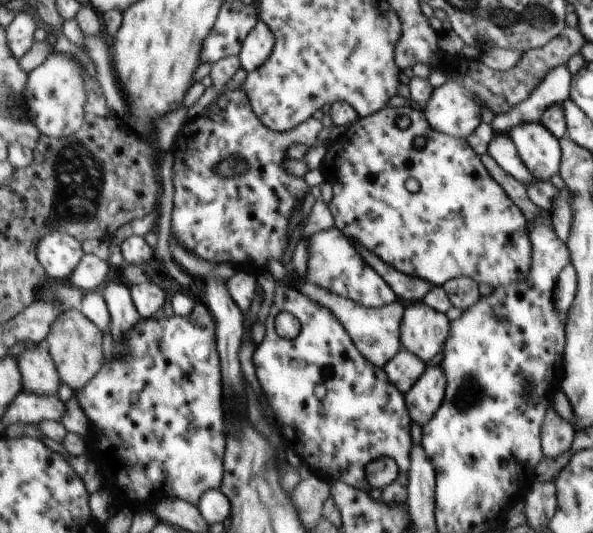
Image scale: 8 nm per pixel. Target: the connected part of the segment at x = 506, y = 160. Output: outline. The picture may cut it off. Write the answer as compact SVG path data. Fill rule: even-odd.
M494 134L487 147L487 153L508 175L523 183L524 187L536 182L536 177L524 165L509 134Z

